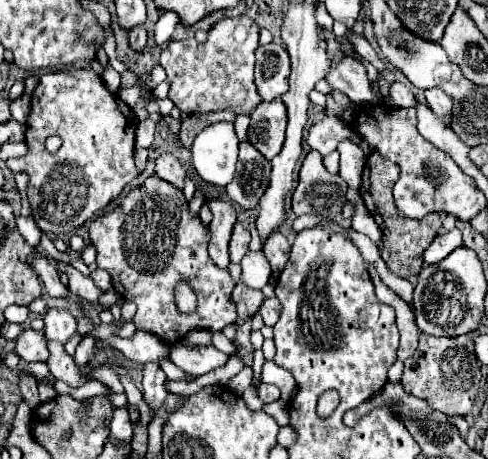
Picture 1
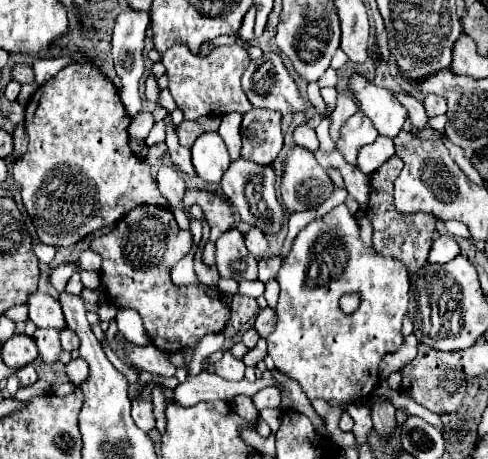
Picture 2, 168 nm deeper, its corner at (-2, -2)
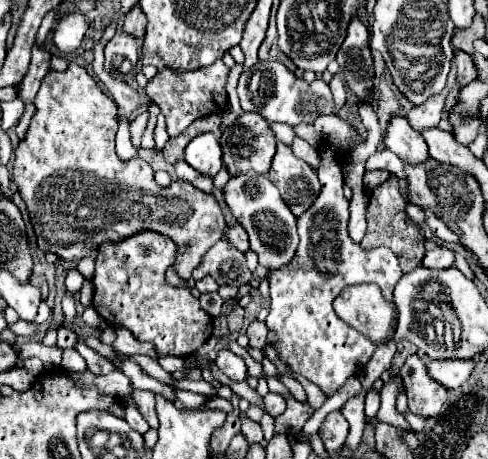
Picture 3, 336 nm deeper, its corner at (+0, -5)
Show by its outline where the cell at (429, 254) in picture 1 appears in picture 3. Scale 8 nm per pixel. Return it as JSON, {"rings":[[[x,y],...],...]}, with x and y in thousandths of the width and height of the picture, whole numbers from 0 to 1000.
{"rings":[[[889,536],[885,545],[873,549],[865,580],[869,584],[893,584],[893,588],[914,588],[930,575],[930,549],[910,540],[910,536]]]}

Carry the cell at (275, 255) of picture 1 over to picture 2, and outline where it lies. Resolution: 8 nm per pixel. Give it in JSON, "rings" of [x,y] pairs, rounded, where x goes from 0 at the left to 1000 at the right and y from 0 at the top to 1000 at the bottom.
{"rings":[[[516,495],[504,508],[504,538],[520,560],[541,560],[545,547],[549,547],[549,521],[529,495]]]}

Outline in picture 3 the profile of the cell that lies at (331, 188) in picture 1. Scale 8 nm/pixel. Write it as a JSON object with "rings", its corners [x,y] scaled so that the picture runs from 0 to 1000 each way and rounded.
{"rings":[[[570,309],[557,366],[549,375],[553,397],[574,414],[582,440],[590,440],[602,471],[619,471],[656,418],[648,375],[615,344],[607,344],[594,318]]]}

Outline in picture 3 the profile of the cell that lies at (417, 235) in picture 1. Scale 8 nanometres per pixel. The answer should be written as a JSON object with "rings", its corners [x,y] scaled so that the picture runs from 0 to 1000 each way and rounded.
{"rings":[[[811,388],[787,397],[779,405],[770,405],[762,414],[762,423],[758,423],[758,440],[754,440],[754,453],[750,453],[754,501],[750,501],[738,536],[746,545],[791,536],[791,540],[799,540],[816,558],[824,593],[844,593],[852,580],[861,580],[873,540],[869,540],[869,514],[861,510],[857,488],[848,488],[844,479],[836,479],[836,471],[828,462],[828,449],[832,449],[832,436],[816,418]]]}

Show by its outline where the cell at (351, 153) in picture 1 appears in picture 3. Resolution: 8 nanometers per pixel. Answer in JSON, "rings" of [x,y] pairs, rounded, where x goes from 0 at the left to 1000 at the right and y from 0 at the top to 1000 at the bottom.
{"rings":[[[684,161],[680,174],[672,179],[672,187],[676,187],[680,205],[684,205],[684,227],[693,231],[693,244],[697,244],[697,235],[701,235],[705,222],[709,222],[709,187],[705,187],[697,161]]]}

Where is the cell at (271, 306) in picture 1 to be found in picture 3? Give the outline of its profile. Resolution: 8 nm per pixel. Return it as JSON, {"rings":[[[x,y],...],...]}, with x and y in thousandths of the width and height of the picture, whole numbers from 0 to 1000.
{"rings":[[[520,697],[512,710],[508,710],[508,719],[504,719],[504,732],[508,732],[508,741],[512,741],[512,758],[541,758],[545,754],[545,728],[549,728],[549,715],[545,715],[545,706],[537,706],[537,702],[529,702],[529,697]]]}

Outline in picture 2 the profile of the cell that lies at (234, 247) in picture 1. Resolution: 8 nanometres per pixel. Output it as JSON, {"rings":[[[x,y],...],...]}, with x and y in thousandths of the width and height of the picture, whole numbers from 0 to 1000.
{"rings":[[[480,495],[443,525],[443,582],[455,603],[475,603],[484,612],[525,608],[529,577],[500,534],[500,512]]]}

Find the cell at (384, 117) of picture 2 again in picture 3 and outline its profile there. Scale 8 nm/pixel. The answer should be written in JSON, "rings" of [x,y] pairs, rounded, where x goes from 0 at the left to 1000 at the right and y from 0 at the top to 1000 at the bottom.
{"rings":[[[824,253],[799,261],[787,314],[836,357],[865,357],[877,349],[877,318],[865,305],[865,292],[844,283],[836,261]]]}

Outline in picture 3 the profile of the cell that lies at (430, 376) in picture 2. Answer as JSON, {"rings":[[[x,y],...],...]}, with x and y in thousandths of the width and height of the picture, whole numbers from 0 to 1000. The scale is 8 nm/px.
{"rings":[[[844,771],[820,802],[820,819],[836,858],[836,893],[852,906],[877,911],[893,906],[906,893],[918,850],[873,815],[869,793],[873,789],[857,771]]]}

